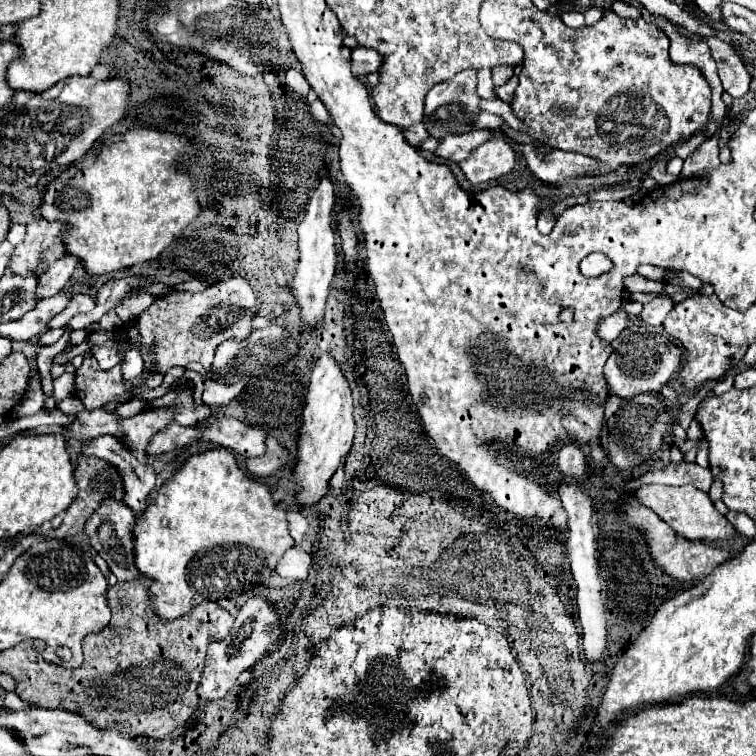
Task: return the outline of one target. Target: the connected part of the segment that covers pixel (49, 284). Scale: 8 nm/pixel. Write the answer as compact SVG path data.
M65 255L57 263L53 263L51 267L47 267L47 271L39 279L37 297L39 299L45 299L45 297L57 295L69 283L71 275L75 273L75 269L79 265L81 265L79 259L73 259L73 255Z

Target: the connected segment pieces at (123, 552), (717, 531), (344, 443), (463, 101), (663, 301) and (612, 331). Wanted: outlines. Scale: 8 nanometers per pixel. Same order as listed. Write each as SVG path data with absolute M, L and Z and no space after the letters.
M101 501L101 507L89 517L85 533L91 539L93 549L97 549L97 553L107 561L111 573L115 573L115 577L119 581L135 581L141 575L137 575L137 565L133 563L133 523L137 521L137 517L133 515L133 511L117 501Z
M641 485L637 489L637 499L653 509L667 525L675 529L685 539L691 541L721 541L721 539L731 539L737 535L737 529L727 521L725 515L721 515L713 501L709 499L707 493L695 489L693 485L683 485L683 487L667 487L667 485Z
M323 353L311 373L309 391L305 397L307 405L303 409L303 427L299 439L299 461L295 465L293 479L297 481L297 503L313 505L327 493L327 483L339 467L341 457L345 457L353 445L355 417L353 417L353 395L351 387L331 353Z
M467 69L457 73L453 79L435 85L425 97L425 127L435 139L443 139L445 135L453 133L469 133L473 131L473 119L481 113L479 103L483 99L477 93L477 71Z
M661 295L643 307L639 317L649 325L661 325L665 321L665 315L673 309L673 305L675 301L671 299L671 295Z
M627 293L627 297L623 297L623 307L621 307L615 315L601 319L599 329L597 329L597 333L599 333L601 339L613 341L613 339L623 331L623 327L627 325L627 319L629 319L629 315L627 315L627 311L625 311L625 305L627 305L627 303L631 303L631 293Z

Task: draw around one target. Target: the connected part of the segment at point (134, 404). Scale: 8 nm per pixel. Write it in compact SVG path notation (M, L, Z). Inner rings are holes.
M131 399L131 401L127 401L127 405L117 407L117 413L119 415L133 415L133 413L139 413L141 409L145 409L147 405L149 405L147 399Z

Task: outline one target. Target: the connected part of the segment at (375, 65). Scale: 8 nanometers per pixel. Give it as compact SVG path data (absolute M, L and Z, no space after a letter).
M357 45L353 49L353 65L351 65L351 71L357 79L365 79L369 73L377 73L379 67L381 67L381 55L373 49L365 49L361 45Z

